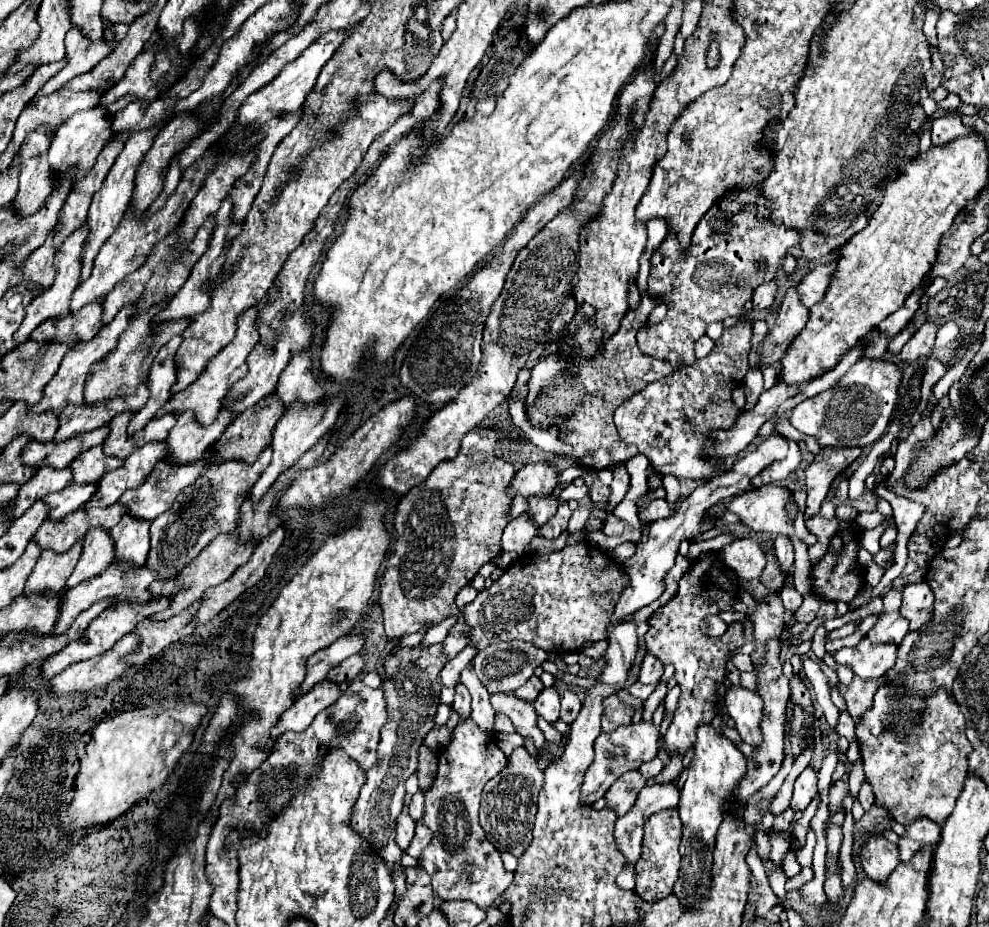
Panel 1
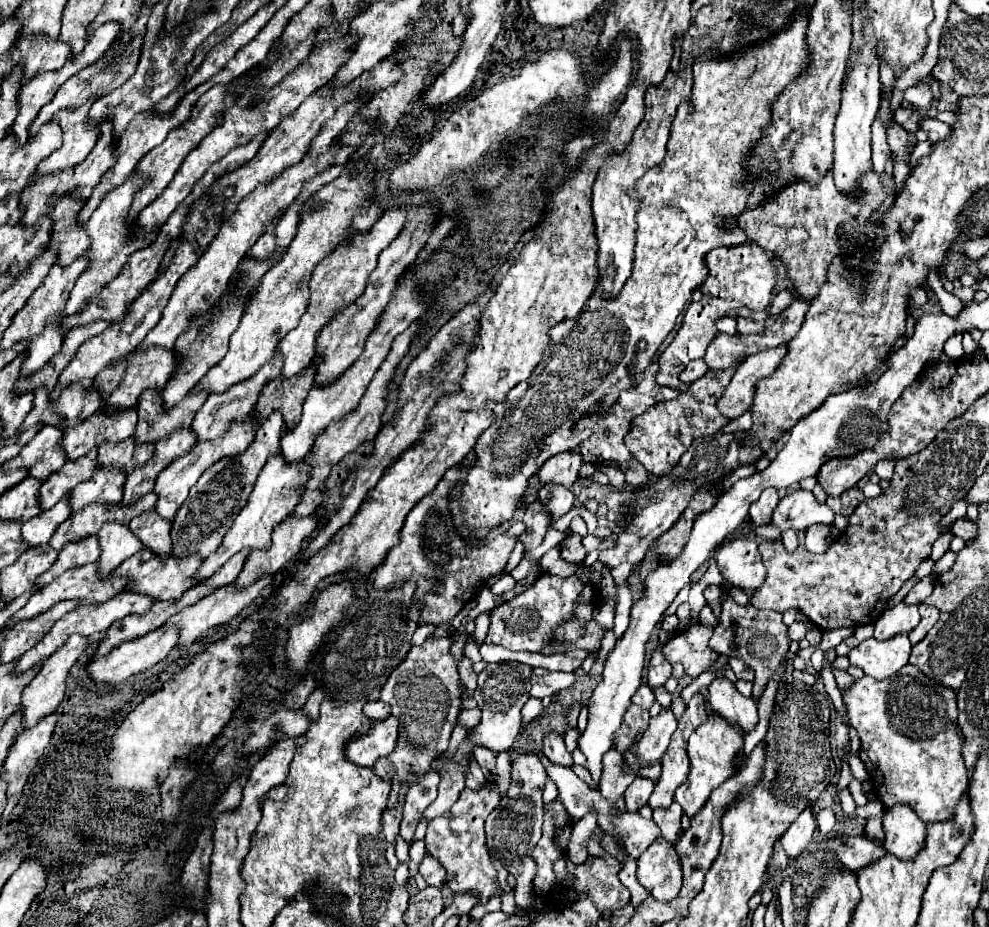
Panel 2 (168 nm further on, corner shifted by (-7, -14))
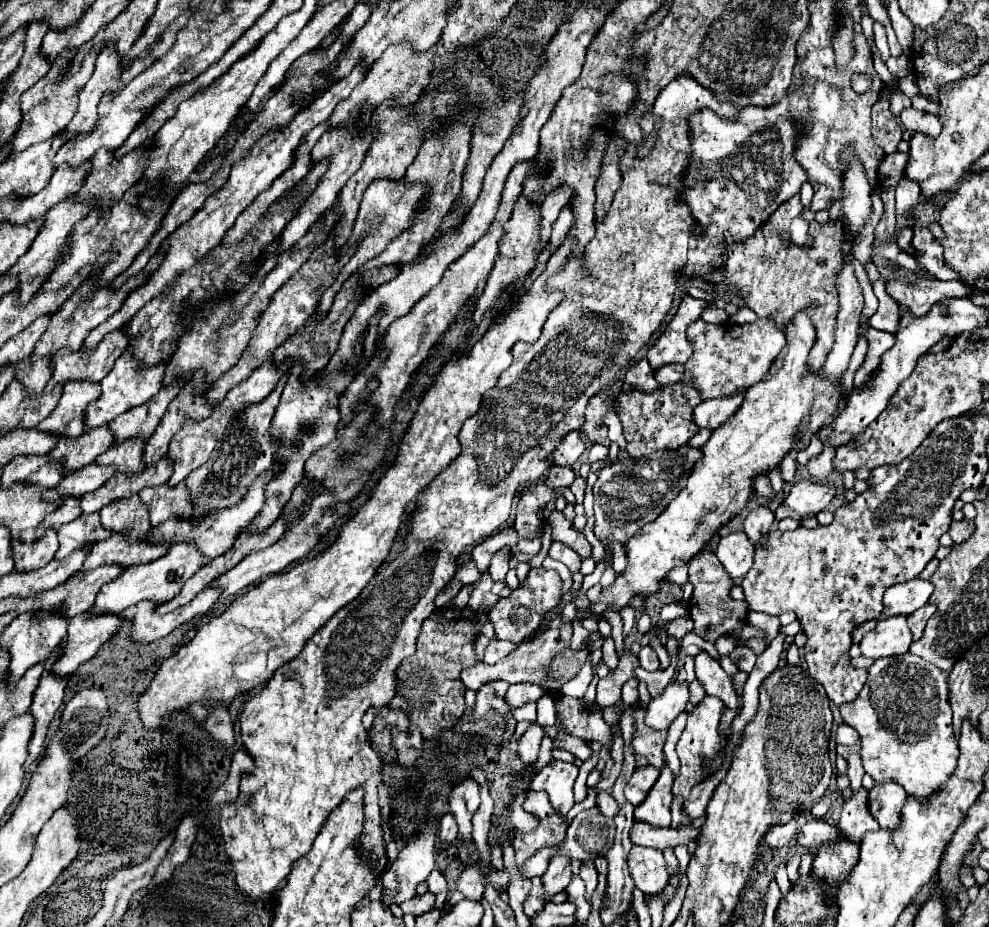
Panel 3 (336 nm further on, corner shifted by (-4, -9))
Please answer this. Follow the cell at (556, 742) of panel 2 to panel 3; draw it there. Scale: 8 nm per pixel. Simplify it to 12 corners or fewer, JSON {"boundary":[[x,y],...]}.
{"boundary":[[555,760],[531,782],[545,790],[557,814],[575,804],[573,784],[579,768]]}

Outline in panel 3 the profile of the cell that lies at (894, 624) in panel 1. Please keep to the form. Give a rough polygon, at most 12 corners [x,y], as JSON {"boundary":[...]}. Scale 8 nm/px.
{"boundary":[[921,578],[891,586],[881,618],[909,616],[927,604],[933,584]]}

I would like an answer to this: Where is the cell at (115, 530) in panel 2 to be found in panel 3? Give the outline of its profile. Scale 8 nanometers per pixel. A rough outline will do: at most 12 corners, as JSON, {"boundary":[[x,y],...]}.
{"boundary":[[137,494],[101,510],[111,532],[137,538],[151,528],[149,510]]}

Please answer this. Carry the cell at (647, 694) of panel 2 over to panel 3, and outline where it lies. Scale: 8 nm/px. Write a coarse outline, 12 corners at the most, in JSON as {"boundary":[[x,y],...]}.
{"boundary":[[631,678],[623,686],[623,698],[627,706],[639,702],[637,680]]}

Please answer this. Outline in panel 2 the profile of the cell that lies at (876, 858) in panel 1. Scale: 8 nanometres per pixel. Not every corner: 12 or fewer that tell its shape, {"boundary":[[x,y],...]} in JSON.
{"boundary":[[866,837],[826,841],[846,869],[858,873],[888,855]]}

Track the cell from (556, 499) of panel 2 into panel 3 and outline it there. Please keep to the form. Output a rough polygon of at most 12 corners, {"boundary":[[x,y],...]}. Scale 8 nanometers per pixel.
{"boundary":[[551,466],[545,482],[555,490],[571,486],[573,468]]}

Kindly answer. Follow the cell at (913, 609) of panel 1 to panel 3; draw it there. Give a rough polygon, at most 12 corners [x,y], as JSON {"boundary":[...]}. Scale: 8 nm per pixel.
{"boundary":[[925,604],[907,616],[913,640],[923,636],[927,620],[935,614],[933,604]]}

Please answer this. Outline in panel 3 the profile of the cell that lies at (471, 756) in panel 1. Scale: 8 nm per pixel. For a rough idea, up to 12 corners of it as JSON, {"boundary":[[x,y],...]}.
{"boundary":[[451,814],[439,826],[441,840],[451,844],[457,838],[457,822]]}

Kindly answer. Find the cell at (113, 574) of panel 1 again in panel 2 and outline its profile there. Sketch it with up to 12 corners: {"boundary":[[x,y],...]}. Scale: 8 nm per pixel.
{"boundary":[[148,549],[120,563],[126,591],[178,599],[194,585],[200,557],[160,559]]}

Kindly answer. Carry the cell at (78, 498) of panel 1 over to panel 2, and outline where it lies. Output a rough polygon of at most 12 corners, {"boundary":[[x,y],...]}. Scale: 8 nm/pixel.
{"boundary":[[98,469],[70,493],[72,513],[120,503],[126,473]]}

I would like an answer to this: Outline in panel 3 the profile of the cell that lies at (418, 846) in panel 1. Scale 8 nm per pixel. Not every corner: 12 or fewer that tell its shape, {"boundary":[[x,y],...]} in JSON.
{"boundary":[[431,872],[427,884],[437,898],[433,908],[445,904],[447,882],[441,872]]}

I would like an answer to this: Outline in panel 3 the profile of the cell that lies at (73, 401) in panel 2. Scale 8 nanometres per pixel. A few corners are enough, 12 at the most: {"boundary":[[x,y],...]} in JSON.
{"boundary":[[121,330],[105,336],[97,350],[59,350],[51,392],[59,382],[101,382],[125,350]]}

